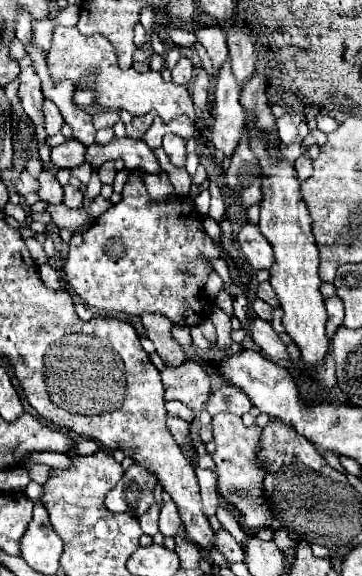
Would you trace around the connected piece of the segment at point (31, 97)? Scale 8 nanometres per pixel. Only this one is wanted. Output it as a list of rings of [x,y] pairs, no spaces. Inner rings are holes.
[[[32,67],[22,69],[20,71],[20,89],[18,89],[18,97],[22,101],[22,107],[26,111],[26,115],[32,119],[34,127],[36,127],[36,141],[38,145],[42,145],[46,141],[46,129],[44,129],[44,115],[42,115],[42,87],[40,87],[40,77],[34,73]]]

